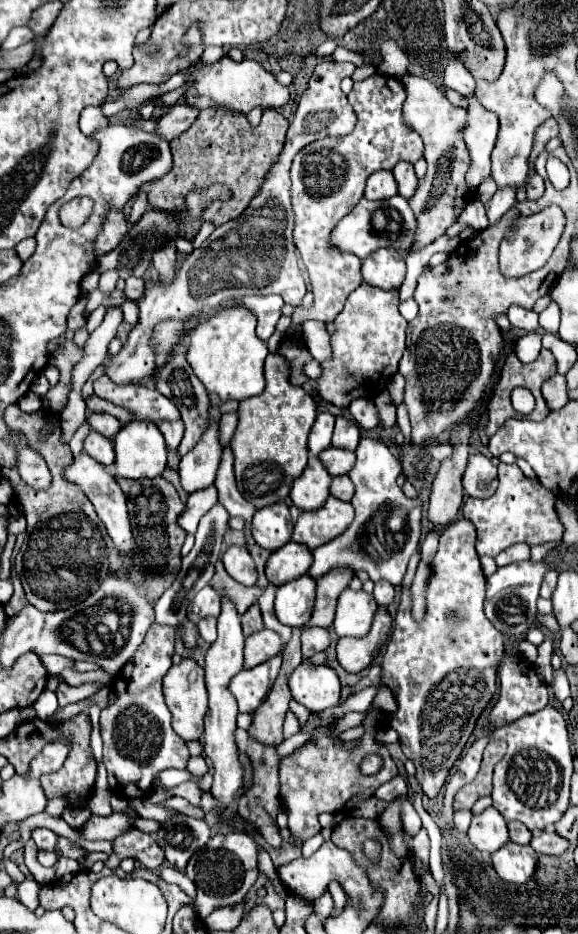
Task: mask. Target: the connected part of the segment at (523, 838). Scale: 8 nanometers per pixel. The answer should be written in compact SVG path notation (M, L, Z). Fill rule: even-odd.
M509 822L509 838L515 844L529 844L531 842L531 832L521 824L521 822Z

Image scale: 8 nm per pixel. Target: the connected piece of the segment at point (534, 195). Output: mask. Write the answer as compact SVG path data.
M531 176L527 182L527 200L537 200L545 192L543 178L541 176Z

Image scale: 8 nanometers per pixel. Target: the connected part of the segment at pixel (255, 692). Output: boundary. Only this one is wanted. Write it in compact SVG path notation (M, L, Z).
M271 658L255 668L241 670L233 680L231 680L231 692L237 698L239 712L255 712L259 704L267 698L273 680L277 678L281 666L281 658Z

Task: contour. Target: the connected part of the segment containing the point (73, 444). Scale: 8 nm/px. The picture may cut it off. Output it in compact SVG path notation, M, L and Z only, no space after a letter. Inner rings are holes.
M83 422L83 426L75 432L75 436L69 442L69 448L71 448L73 454L81 454L83 452L83 438L87 436L87 432L89 432L89 426L87 426L87 422Z

